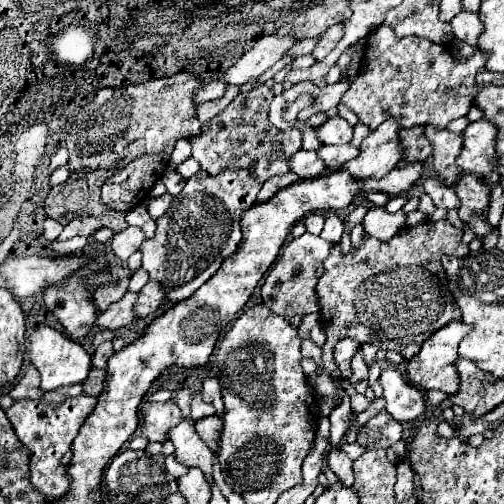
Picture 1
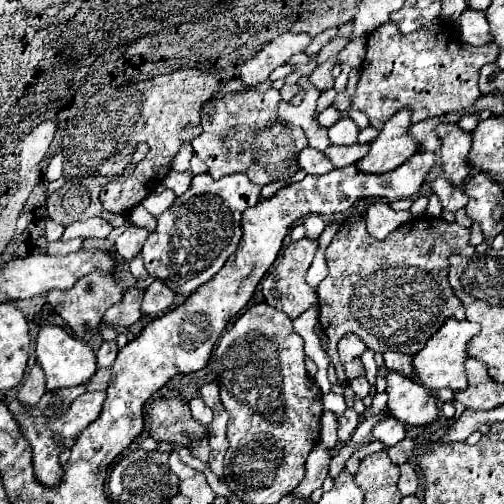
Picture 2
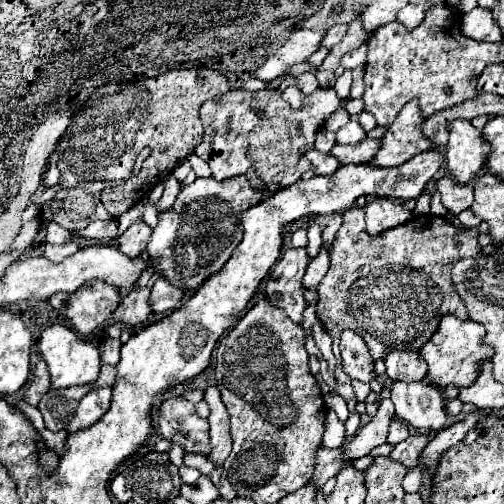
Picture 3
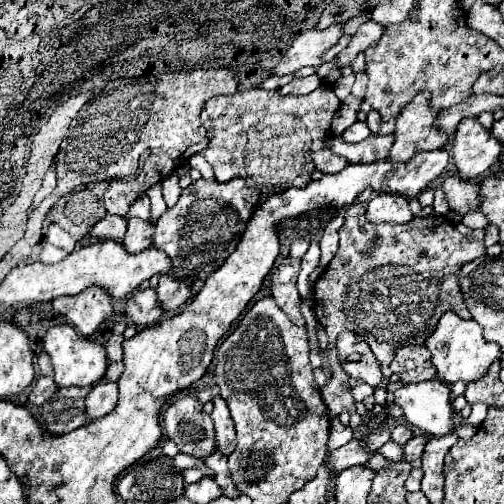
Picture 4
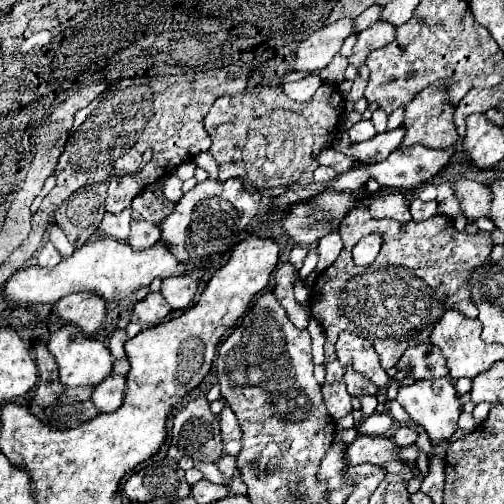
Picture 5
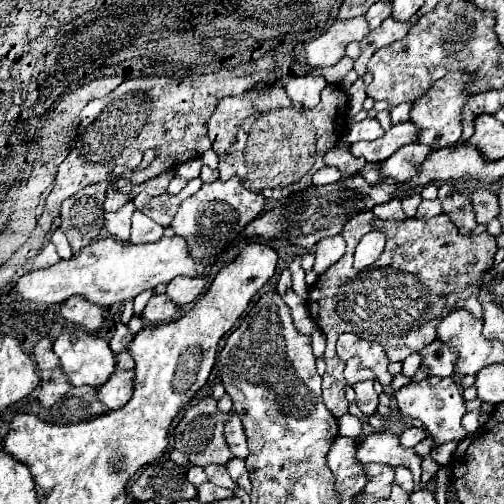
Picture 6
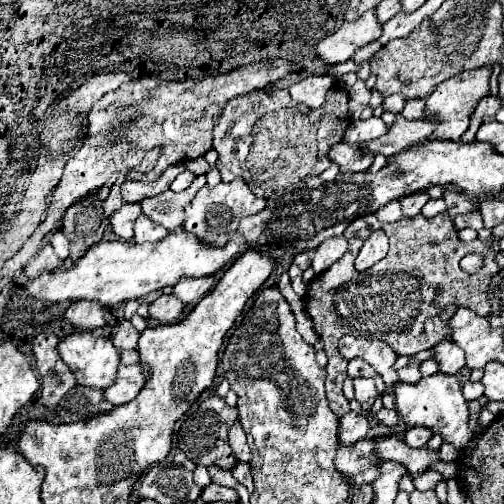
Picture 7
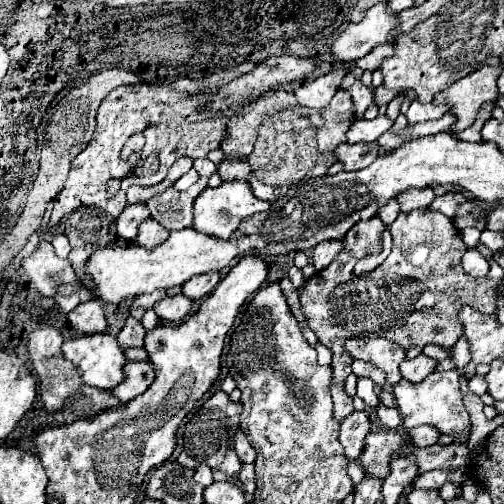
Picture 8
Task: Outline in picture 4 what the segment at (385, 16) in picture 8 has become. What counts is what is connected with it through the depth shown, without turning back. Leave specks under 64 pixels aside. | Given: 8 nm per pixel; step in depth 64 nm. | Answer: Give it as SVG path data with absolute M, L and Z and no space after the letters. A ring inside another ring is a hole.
M334 24L326 30L306 30L298 34L294 44L288 50L284 50L282 60L278 60L274 68L270 68L270 74L288 76L302 66L320 66L320 54L338 42L340 32L342 24Z

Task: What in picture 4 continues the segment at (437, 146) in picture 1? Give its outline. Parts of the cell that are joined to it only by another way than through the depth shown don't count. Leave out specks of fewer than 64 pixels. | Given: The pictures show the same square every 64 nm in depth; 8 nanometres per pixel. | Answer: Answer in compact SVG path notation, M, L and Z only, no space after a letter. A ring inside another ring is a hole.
M462 118L452 138L450 156L460 178L472 180L498 162L500 144L476 118Z

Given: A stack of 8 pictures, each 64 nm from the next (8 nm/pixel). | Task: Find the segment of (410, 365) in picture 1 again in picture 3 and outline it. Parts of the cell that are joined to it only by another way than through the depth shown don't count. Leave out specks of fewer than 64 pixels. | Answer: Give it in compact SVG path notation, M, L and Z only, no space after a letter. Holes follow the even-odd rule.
M444 316L434 336L420 350L420 356L428 366L426 378L440 390L446 386L456 386L456 388L472 386L476 380L476 368L480 366L480 362L492 356L492 348L484 348L480 344L482 336L484 336L482 324L476 324L472 320L458 320L456 316Z

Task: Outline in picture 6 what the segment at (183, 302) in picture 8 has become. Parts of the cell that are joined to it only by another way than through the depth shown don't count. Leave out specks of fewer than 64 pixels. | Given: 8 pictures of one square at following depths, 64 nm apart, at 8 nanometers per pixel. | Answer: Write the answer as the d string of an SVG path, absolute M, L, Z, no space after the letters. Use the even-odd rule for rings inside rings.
M152 294L152 298L148 300L144 312L140 314L140 318L146 324L154 326L154 324L162 324L162 322L174 320L176 314L178 314L178 306L172 304L166 294Z

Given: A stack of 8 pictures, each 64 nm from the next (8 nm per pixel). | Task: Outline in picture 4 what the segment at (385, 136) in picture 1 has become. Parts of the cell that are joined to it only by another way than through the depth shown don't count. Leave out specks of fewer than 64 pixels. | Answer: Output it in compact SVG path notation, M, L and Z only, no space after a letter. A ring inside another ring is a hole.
M416 94L414 100L396 118L394 144L388 152L390 162L408 162L420 150L438 150L448 136L434 126L436 110L428 108L428 94Z

